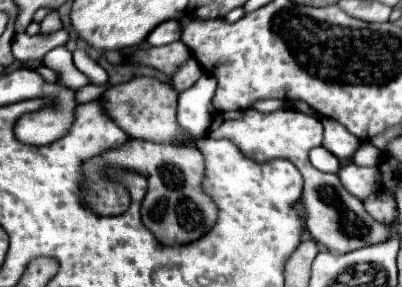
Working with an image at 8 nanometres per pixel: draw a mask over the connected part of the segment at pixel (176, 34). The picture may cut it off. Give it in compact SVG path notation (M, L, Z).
M168 20L160 26L156 26L154 32L150 32L148 44L150 46L166 46L166 44L178 42L180 36L182 36L182 24L178 20Z

